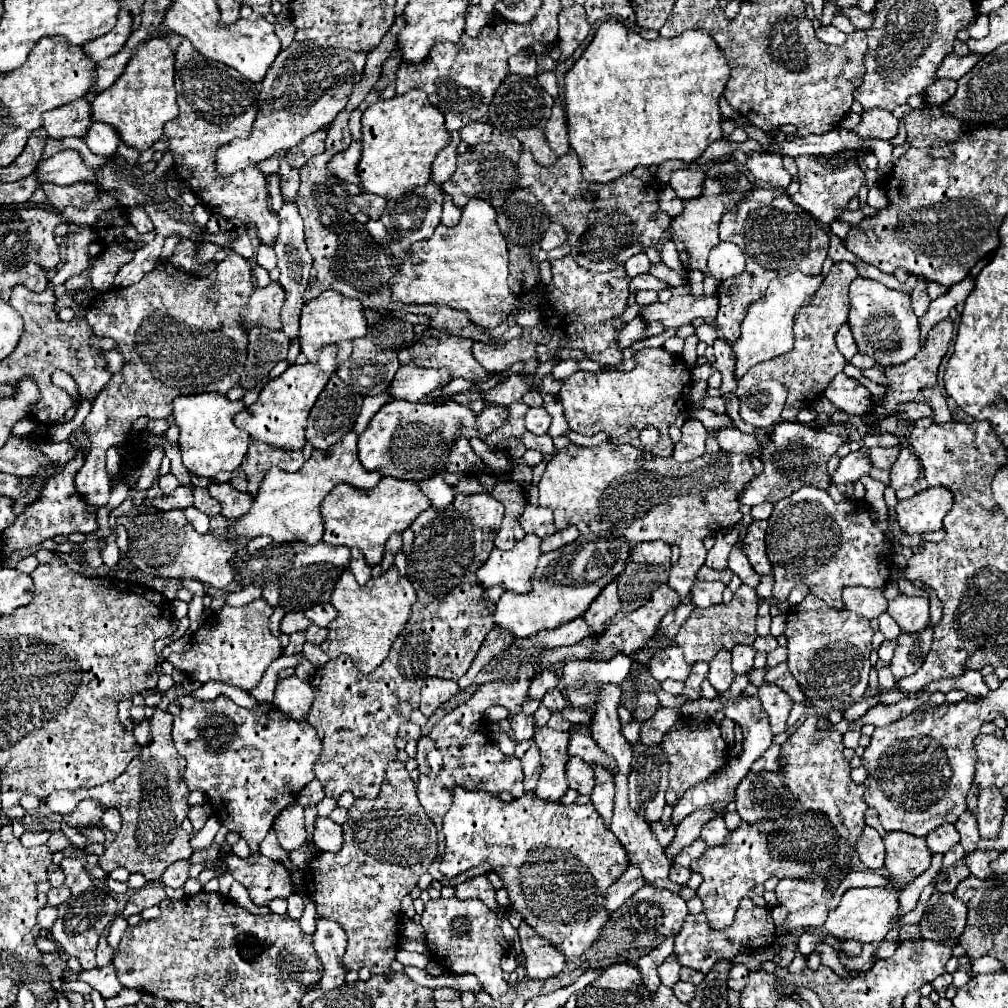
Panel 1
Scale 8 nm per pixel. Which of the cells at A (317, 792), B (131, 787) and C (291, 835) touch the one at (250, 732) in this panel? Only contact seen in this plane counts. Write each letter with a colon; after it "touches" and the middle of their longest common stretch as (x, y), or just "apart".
A: touches (303, 787)
B: touches (178, 751)
C: touches (281, 810)

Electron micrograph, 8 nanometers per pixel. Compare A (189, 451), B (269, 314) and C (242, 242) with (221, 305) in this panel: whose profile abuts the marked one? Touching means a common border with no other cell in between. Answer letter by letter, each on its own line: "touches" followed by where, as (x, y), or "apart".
A: touches (194, 393)
B: touches (243, 308)
C: touches (241, 255)

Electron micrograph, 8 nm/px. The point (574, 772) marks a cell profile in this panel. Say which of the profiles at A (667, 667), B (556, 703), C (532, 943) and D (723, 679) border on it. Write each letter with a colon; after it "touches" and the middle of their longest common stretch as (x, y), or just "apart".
A: apart
B: apart
C: apart
D: apart

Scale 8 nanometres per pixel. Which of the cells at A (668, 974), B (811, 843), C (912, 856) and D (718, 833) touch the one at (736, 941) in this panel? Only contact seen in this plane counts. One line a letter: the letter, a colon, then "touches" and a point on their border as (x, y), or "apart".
A: touches (678, 959)
B: touches (709, 924)
C: apart
D: apart

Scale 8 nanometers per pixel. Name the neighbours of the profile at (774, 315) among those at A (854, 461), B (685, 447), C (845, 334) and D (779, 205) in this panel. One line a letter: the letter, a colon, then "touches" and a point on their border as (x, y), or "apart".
A: apart
B: apart
C: apart
D: touches (765, 293)

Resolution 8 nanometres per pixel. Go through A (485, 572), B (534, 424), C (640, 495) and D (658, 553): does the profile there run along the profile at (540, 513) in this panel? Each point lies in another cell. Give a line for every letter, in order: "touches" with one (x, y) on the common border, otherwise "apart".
A: touches (534, 534)
B: apart
C: touches (552, 514)
D: apart

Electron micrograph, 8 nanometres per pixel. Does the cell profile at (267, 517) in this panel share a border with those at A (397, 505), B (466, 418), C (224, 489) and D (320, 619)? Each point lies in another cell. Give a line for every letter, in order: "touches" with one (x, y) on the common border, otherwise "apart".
A: touches (331, 490)
B: touches (361, 462)
C: touches (247, 512)
D: apart

